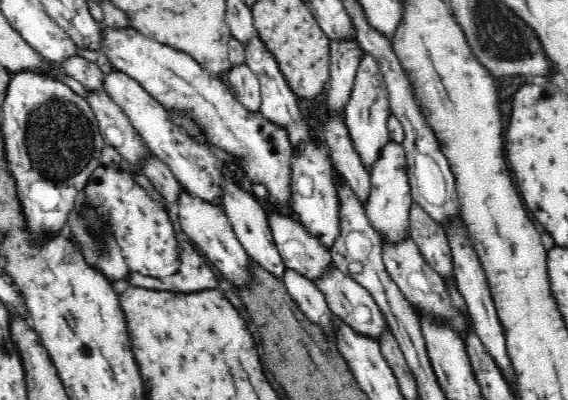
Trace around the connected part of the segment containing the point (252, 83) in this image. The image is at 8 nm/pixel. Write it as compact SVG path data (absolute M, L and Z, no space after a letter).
M247 63L231 65L225 74L223 74L229 89L234 97L249 111L260 110L262 101L261 83L257 75L247 66Z

